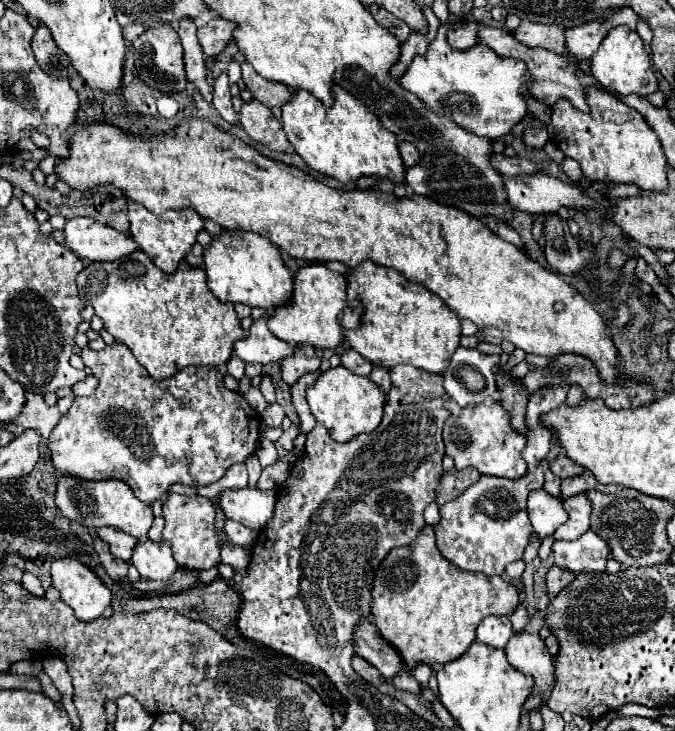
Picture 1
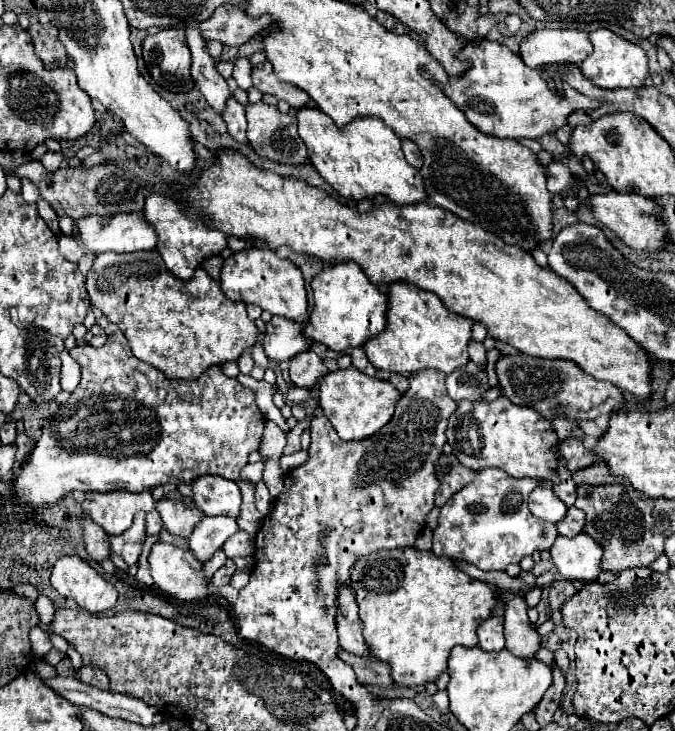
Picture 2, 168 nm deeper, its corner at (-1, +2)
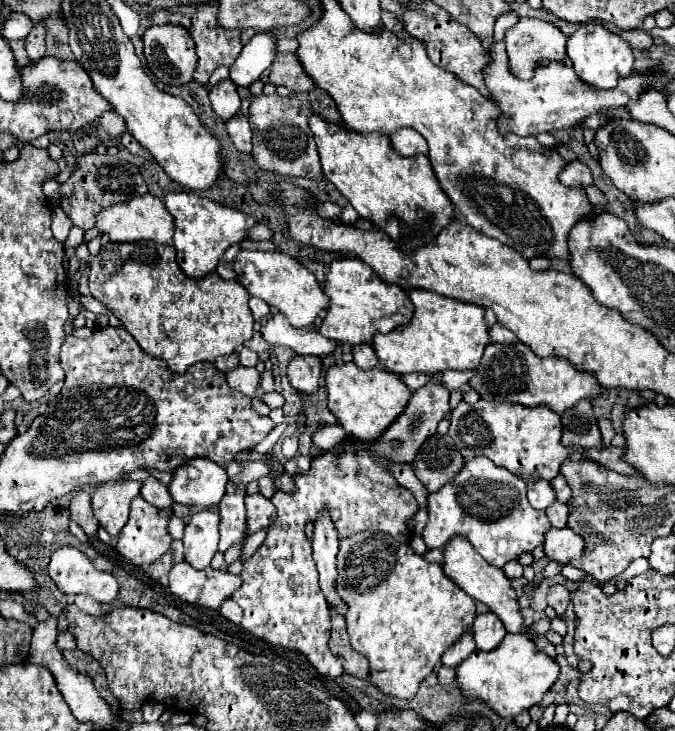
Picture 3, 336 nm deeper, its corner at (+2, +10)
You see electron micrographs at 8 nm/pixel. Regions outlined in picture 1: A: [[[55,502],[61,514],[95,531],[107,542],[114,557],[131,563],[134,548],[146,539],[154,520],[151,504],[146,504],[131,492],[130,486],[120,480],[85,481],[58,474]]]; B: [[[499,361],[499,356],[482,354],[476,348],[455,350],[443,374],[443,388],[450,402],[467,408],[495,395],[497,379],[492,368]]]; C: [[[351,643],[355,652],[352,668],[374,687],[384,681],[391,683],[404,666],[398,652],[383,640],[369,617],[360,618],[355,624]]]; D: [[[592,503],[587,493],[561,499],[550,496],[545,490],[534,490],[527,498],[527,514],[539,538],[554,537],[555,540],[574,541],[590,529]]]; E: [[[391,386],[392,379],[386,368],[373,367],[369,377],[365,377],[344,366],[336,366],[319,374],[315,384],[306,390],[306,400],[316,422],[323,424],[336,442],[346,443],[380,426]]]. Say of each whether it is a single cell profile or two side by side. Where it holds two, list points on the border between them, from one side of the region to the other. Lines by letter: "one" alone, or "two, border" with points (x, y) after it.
A: two, border (94, 530), (100, 526), (111, 526), (130, 533), (139, 540)
B: one
C: two, border (355, 655), (359, 655), (373, 665), (385, 680)
D: two, border (563, 499), (562, 506), (568, 516), (565, 522), (553, 532), (553, 536)
E: two, border (369, 376), (377, 384), (386, 392)

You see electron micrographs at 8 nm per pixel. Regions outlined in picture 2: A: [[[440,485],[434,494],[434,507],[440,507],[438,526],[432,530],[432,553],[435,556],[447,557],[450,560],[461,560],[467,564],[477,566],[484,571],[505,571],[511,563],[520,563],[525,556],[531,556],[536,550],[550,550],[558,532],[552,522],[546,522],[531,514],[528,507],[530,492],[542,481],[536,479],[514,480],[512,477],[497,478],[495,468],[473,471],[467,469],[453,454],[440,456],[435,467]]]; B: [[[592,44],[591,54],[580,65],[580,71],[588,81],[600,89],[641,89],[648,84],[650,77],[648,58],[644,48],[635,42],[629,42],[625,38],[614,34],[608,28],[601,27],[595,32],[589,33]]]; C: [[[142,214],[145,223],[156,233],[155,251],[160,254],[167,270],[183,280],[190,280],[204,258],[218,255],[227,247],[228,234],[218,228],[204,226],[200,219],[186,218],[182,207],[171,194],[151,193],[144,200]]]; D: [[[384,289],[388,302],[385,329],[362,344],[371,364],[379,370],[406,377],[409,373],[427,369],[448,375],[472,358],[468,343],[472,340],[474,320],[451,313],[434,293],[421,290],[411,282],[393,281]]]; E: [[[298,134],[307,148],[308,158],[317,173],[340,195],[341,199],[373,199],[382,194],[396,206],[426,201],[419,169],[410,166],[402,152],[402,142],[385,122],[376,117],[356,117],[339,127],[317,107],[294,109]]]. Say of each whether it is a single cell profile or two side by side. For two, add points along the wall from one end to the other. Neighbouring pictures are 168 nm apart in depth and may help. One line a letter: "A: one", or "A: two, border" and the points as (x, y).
A: two, border (478, 473), (459, 490), (440, 507)
B: one
C: one
D: one
E: one

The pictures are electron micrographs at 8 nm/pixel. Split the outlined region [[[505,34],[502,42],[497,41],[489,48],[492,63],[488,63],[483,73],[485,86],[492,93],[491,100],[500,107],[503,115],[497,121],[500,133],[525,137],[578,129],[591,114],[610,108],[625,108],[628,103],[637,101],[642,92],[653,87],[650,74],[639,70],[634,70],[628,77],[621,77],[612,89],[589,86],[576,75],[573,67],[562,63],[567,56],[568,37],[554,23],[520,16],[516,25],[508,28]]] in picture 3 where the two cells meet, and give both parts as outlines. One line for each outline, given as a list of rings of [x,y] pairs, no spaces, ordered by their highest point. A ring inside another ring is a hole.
[[[521,17],[520,20],[512,28],[508,28],[504,37],[505,50],[509,60],[509,70],[521,78],[521,80],[529,80],[533,78],[538,65],[547,64],[552,61],[564,61],[567,56],[567,40],[563,32],[554,26],[554,23],[538,20],[537,17]]]
[[[504,41],[493,43],[489,48],[489,55],[492,63],[488,63],[483,75],[485,86],[492,93],[491,100],[500,107],[503,115],[497,121],[498,131],[520,137],[578,129],[581,122],[591,114],[602,113],[610,108],[625,108],[628,103],[637,101],[642,92],[653,87],[650,74],[634,70],[628,77],[621,77],[616,87],[597,89],[586,84],[576,75],[573,67],[565,66],[562,61],[538,65],[532,79],[521,80],[509,70]]]

